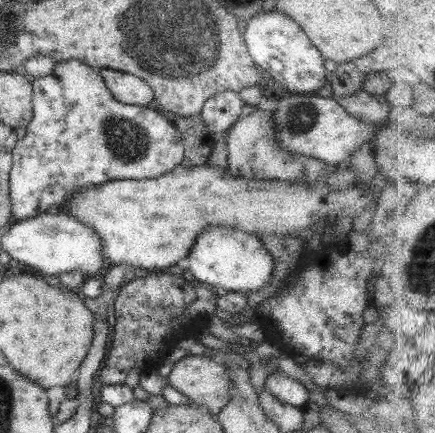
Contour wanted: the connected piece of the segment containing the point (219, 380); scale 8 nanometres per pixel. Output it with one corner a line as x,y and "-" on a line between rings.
187,355
173,365
167,380
169,380
171,387
186,395
191,403
207,407
213,415
219,413
229,401
229,393
231,393
229,385
231,382
229,382
227,366
218,359
208,356

